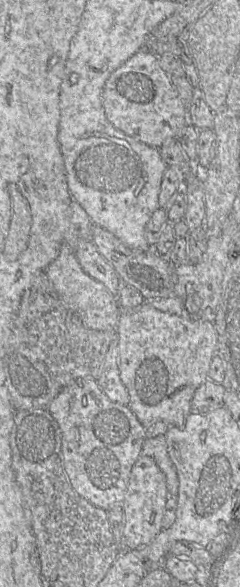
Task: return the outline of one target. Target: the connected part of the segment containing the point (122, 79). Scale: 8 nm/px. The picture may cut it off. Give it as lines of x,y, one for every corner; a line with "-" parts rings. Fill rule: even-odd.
139,50
136,54
134,54
131,58
129,58
124,64
122,64
119,68
117,68
114,72
111,73
107,81
105,82
103,93
102,93
102,101
105,109
105,114
108,121
118,130
122,131
126,135
145,143
149,146
160,148
161,145
167,139
178,138
182,129
189,125
189,114
188,114
188,106
182,102
179,93
177,92
176,88
171,83
170,77
168,74
161,68
159,64
159,57
147,50

